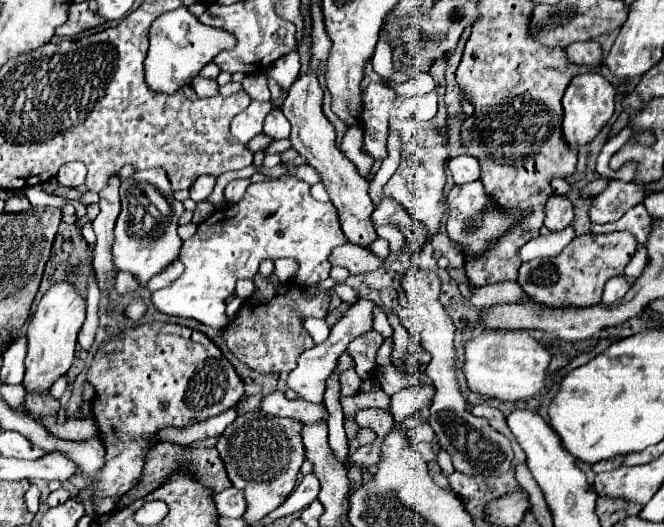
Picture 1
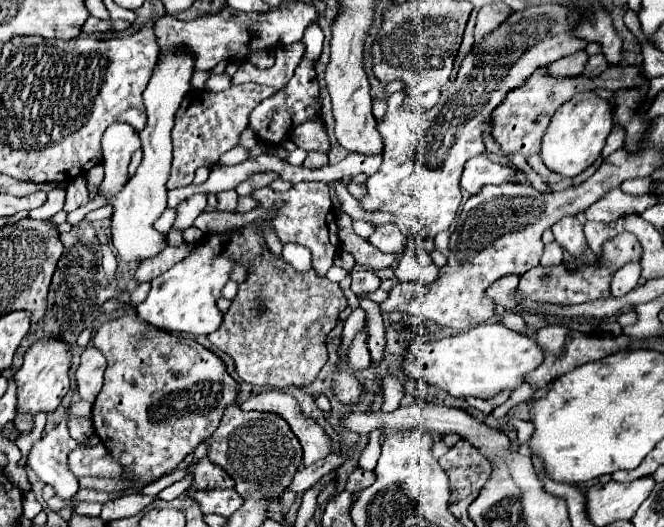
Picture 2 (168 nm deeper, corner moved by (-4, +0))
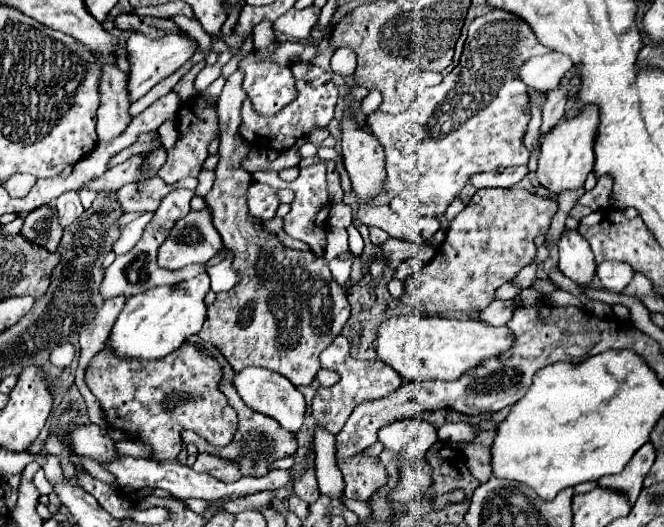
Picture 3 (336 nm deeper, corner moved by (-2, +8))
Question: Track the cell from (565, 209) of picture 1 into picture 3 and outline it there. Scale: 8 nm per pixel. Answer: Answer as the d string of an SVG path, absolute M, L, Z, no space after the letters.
M578 229L564 231L558 241L560 253L560 271L576 281L578 285L586 285L596 271L594 255L590 251L588 241L580 235Z

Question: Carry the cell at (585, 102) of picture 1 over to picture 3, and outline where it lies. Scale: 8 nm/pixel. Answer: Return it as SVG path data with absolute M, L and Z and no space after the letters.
M584 105L576 117L560 119L558 127L552 127L552 131L542 139L540 159L536 169L538 181L554 193L582 187L586 181L586 175L594 167L594 139L596 139L598 127L600 127L598 109L594 105Z

